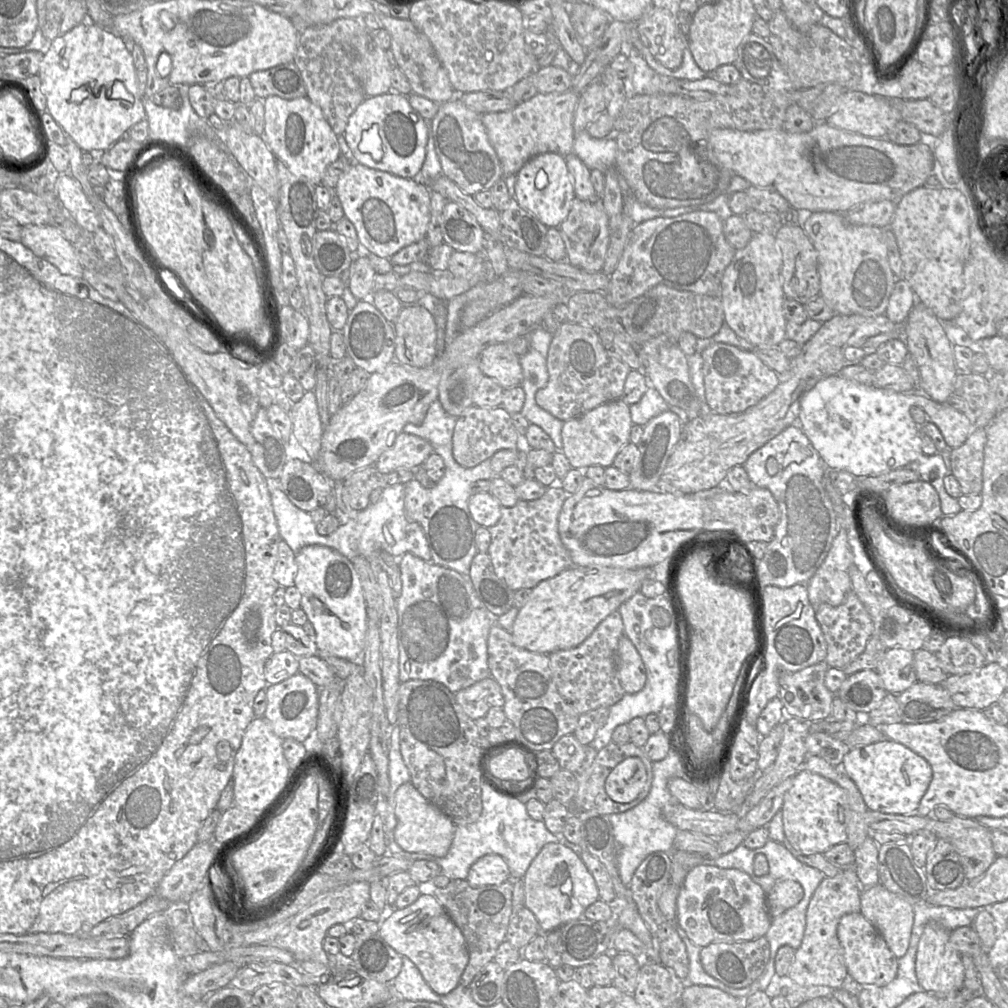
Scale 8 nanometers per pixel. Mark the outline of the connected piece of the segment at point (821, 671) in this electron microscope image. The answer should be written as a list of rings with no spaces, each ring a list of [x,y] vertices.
[[[817,663],[800,671],[781,673],[779,694],[785,715],[802,721],[832,719],[833,694],[825,686],[829,666]]]

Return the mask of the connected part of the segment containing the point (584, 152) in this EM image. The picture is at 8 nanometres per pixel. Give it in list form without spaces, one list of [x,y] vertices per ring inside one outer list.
[[[587,130],[575,133],[572,153],[590,169],[605,173],[616,166],[617,143],[614,137],[592,138]]]

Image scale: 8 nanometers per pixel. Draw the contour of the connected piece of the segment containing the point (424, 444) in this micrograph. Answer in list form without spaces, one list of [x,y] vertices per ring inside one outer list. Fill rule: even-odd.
[[[400,432],[379,456],[374,466],[383,475],[399,468],[408,469],[415,474],[431,453],[433,453],[433,447],[429,441]]]

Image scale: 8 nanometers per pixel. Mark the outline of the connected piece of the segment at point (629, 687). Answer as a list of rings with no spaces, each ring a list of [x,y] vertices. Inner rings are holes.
[[[623,635],[617,649],[617,671],[620,684],[627,694],[643,689],[647,677],[642,658],[631,640]]]

